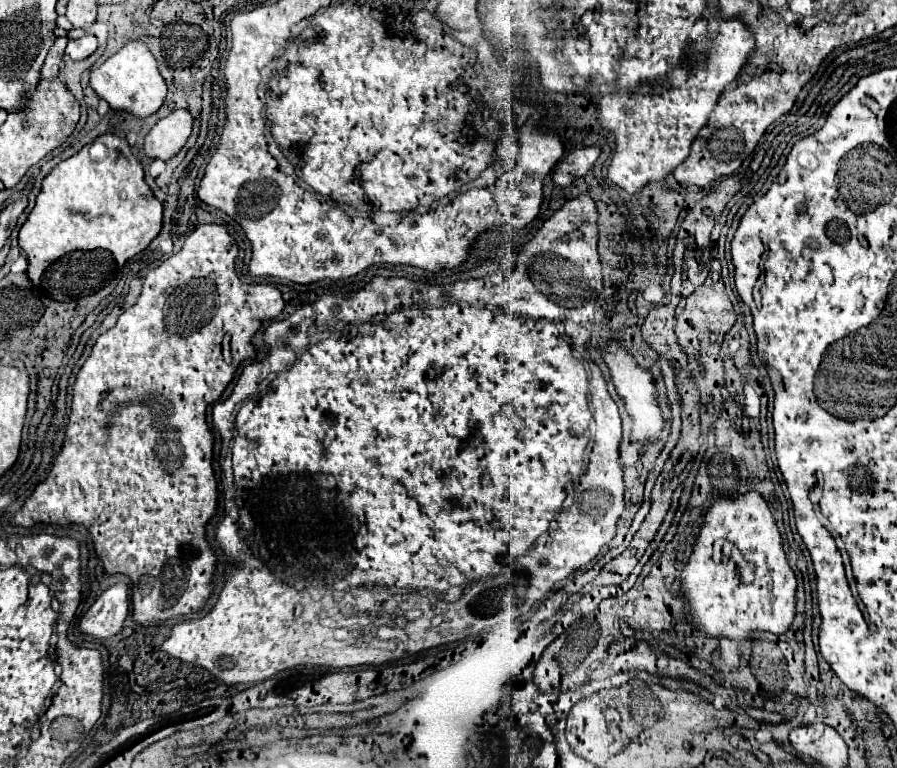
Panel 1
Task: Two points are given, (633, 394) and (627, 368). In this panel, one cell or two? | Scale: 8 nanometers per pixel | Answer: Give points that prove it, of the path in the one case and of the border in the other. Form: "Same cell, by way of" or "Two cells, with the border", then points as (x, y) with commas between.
Same cell, by way of (629, 381)

